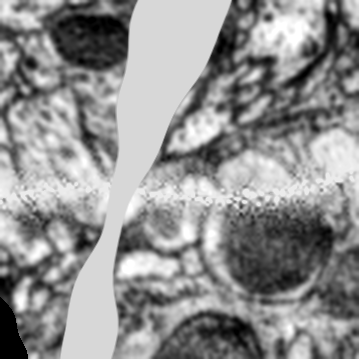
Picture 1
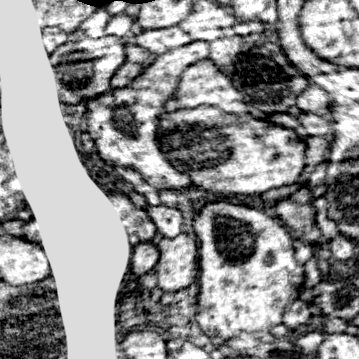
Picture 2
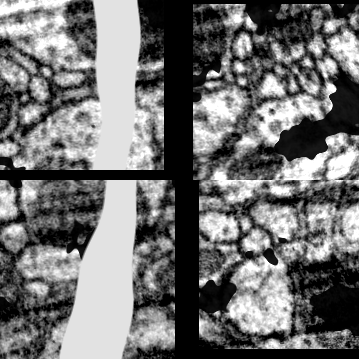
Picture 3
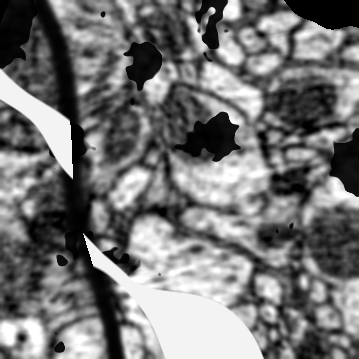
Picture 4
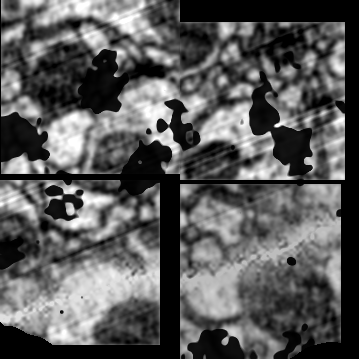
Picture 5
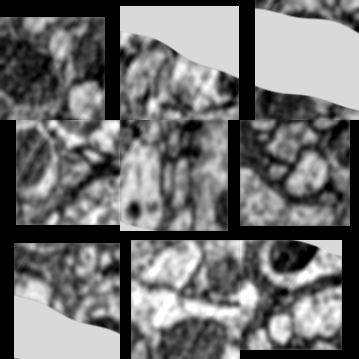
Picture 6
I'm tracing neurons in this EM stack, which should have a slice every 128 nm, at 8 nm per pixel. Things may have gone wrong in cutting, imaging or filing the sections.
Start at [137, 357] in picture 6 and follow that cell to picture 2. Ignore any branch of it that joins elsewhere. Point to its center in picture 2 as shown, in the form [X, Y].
[126, 73]

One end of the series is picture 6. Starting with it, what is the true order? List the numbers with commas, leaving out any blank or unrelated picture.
6, 2, 5, 3, 4, 1

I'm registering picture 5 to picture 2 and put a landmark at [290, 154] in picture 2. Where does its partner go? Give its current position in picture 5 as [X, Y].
[151, 83]

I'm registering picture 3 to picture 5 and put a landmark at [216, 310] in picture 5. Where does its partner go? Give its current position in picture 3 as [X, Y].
[268, 321]

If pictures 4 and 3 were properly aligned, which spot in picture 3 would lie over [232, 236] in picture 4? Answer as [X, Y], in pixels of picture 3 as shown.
[220, 133]

